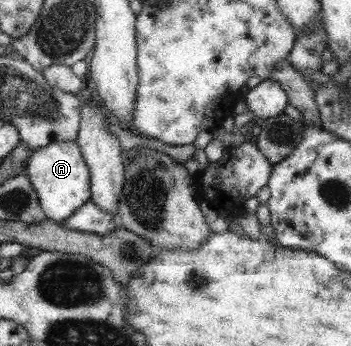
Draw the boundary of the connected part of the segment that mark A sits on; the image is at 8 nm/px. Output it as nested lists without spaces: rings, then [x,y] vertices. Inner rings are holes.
[[[74,140],[51,143],[43,149],[34,150],[26,172],[40,197],[46,217],[58,224],[65,222],[78,207],[89,201],[89,172],[85,167],[80,147]]]

